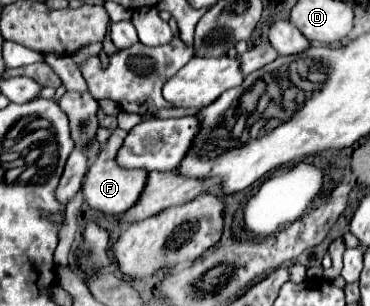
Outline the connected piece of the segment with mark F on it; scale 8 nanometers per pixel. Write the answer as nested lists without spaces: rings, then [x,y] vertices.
[[[115,128],[113,134],[109,136],[107,144],[101,148],[97,160],[93,162],[93,166],[89,168],[85,182],[83,182],[83,196],[85,202],[95,208],[95,210],[103,210],[103,212],[111,212],[111,214],[123,214],[127,212],[131,206],[137,204],[137,200],[141,198],[143,190],[145,190],[145,182],[147,182],[147,170],[141,168],[133,168],[127,170],[123,166],[117,164],[117,152],[123,146],[123,140],[127,136],[127,130]]]

